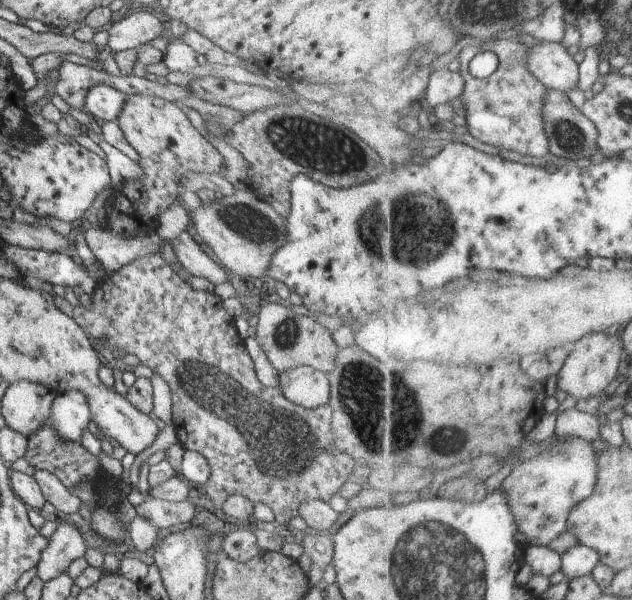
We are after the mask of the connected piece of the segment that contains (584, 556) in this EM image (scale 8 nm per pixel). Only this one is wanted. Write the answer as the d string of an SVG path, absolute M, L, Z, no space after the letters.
M579 544L562 554L561 571L565 574L567 580L578 579L590 575L599 561L601 562L601 555L598 550Z

